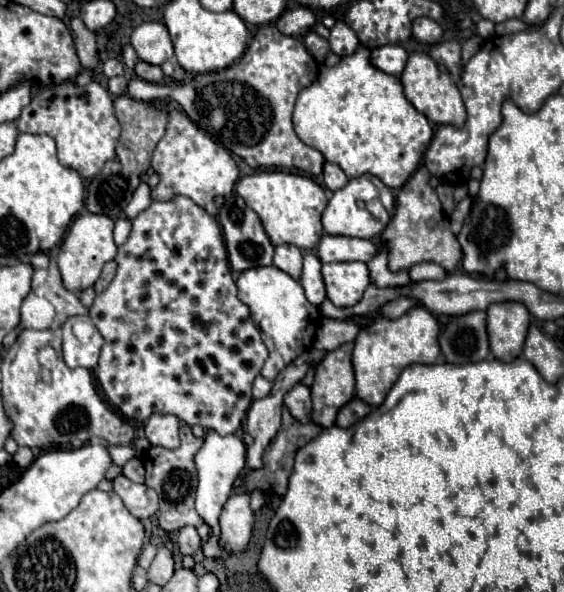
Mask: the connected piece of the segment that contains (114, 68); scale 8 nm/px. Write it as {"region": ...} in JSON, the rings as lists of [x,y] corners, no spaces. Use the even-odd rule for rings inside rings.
{"region":[[[106,59],[104,65],[102,65],[102,71],[110,79],[110,77],[116,77],[116,75],[124,75],[124,65],[118,59]]]}

